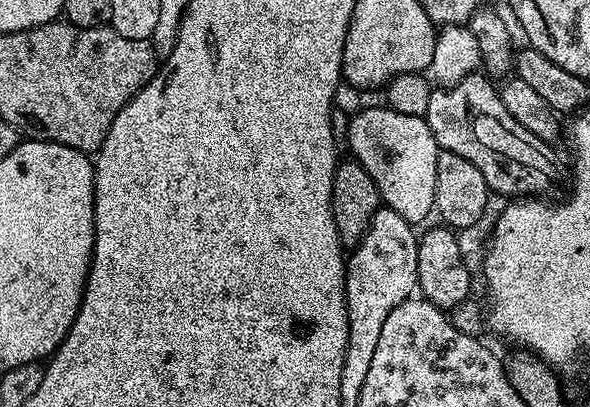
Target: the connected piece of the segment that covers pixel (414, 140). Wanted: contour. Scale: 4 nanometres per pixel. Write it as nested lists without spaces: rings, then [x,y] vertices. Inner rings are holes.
[[[363,107],[347,120],[350,121],[346,125],[346,141],[350,144],[349,156],[359,161],[364,171],[368,171],[368,175],[372,175],[372,183],[376,183],[378,194],[382,196],[382,205],[396,211],[396,215],[404,215],[407,223],[418,227],[429,213],[435,212],[436,159],[440,150],[425,117],[400,115],[400,111],[395,109],[381,108]]]

